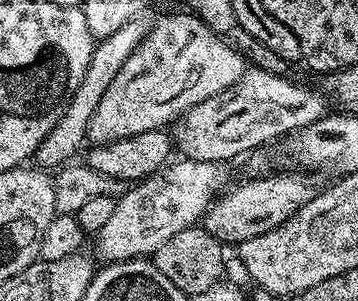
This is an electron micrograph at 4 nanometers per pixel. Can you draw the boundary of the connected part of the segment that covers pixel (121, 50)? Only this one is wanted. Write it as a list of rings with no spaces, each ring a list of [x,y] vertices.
[[[140,22],[124,24],[122,30],[116,30],[110,38],[99,41],[93,47],[90,66],[86,66],[86,74],[78,86],[78,90],[73,94],[72,100],[68,103],[68,109],[62,114],[62,118],[46,134],[46,138],[38,146],[34,160],[41,169],[56,170],[69,163],[72,156],[80,148],[80,143],[85,143],[88,134],[88,123],[98,110],[98,102],[102,102],[102,94],[106,94],[106,89],[110,87],[110,82],[114,82],[118,70],[122,70],[122,65],[126,63],[126,58],[134,54],[136,47],[144,39],[146,28],[140,25]]]

